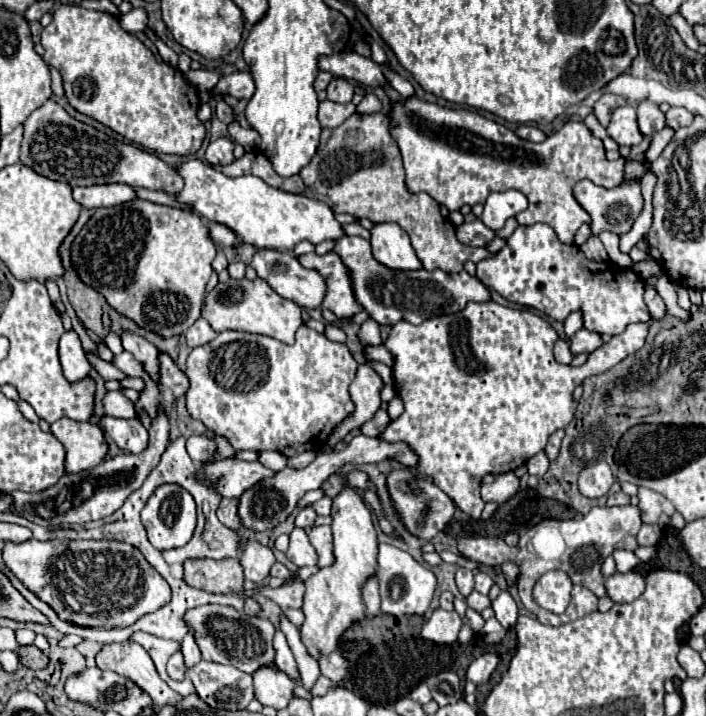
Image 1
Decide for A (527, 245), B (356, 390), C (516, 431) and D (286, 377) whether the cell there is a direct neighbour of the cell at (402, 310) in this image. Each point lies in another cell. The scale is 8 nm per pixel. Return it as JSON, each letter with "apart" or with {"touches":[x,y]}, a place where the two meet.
{"A":{"touches":[482,282]},"B":"apart","C":{"touches":[440,315]},"D":"apart"}

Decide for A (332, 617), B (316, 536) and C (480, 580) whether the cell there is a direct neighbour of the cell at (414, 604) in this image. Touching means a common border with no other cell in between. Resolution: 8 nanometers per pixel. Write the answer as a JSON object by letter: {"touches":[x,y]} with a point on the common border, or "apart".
{"A":{"touches":[376,558]},"B":"apart","C":"apart"}

